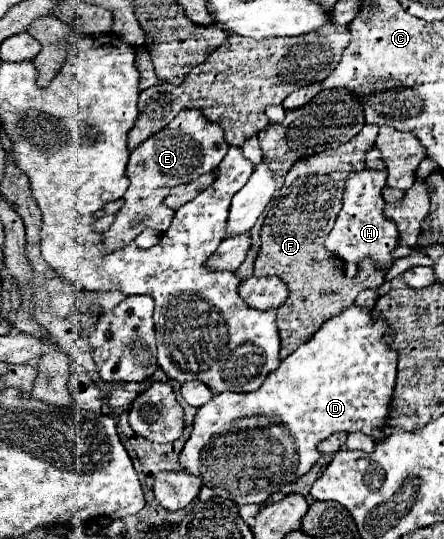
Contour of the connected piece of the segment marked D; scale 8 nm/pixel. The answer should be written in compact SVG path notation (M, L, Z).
M356 304L344 308L340 314L326 320L324 326L306 344L302 344L294 354L290 354L286 360L282 360L280 368L276 372L272 372L256 392L248 392L248 394L222 392L222 394L216 394L208 404L200 406L198 414L194 418L192 434L190 434L190 438L184 446L184 452L180 454L182 470L200 476L206 482L206 486L212 488L216 492L216 496L220 496L220 498L228 498L236 504L264 504L274 492L278 492L286 484L296 482L300 476L304 476L316 464L316 460L320 458L320 452L316 450L316 444L320 440L328 438L334 432L364 432L364 434L370 434L374 428L386 428L390 402L392 402L392 392L394 392L394 386L396 386L396 364L398 364L398 352L384 340L384 336L390 336L390 334L392 334L392 328L388 326L388 322L374 320L372 308L356 306Z

